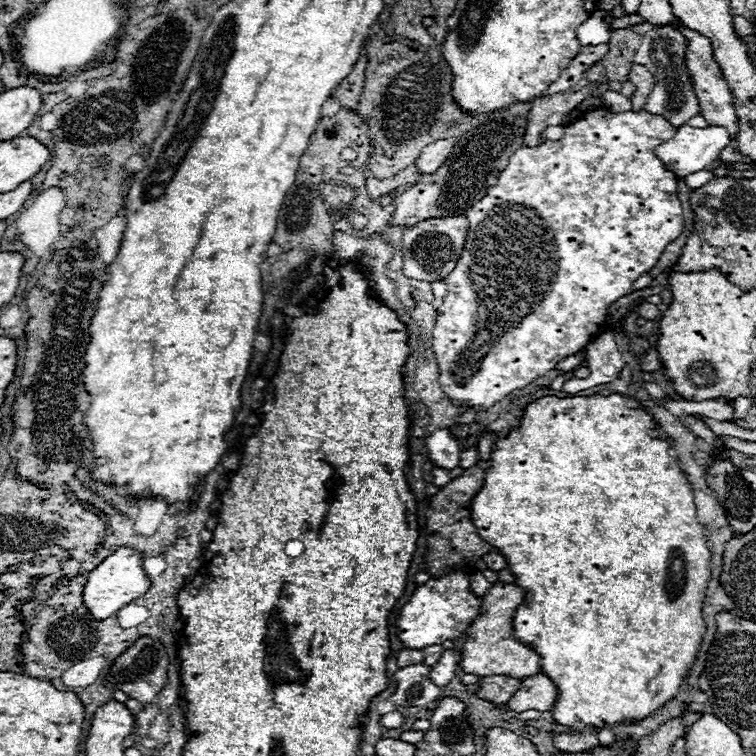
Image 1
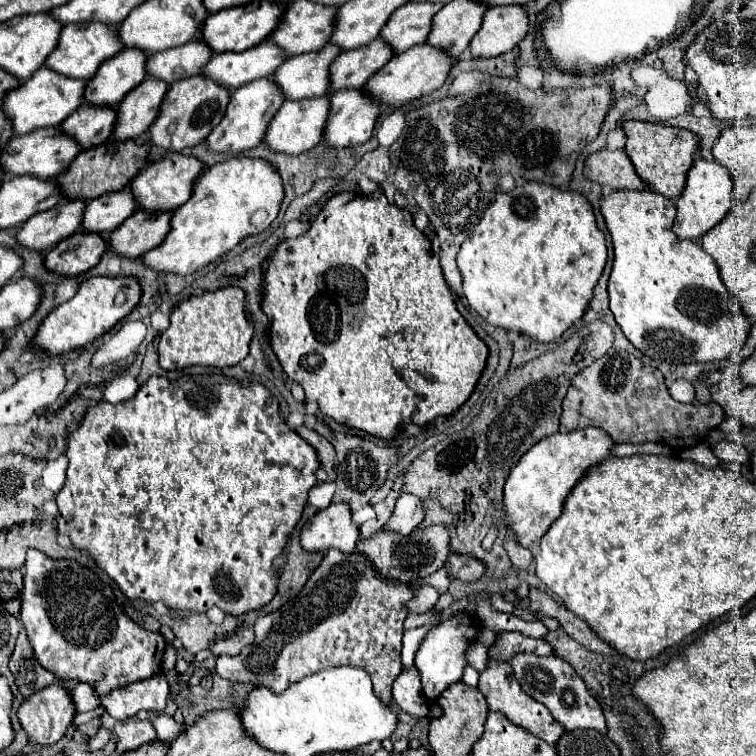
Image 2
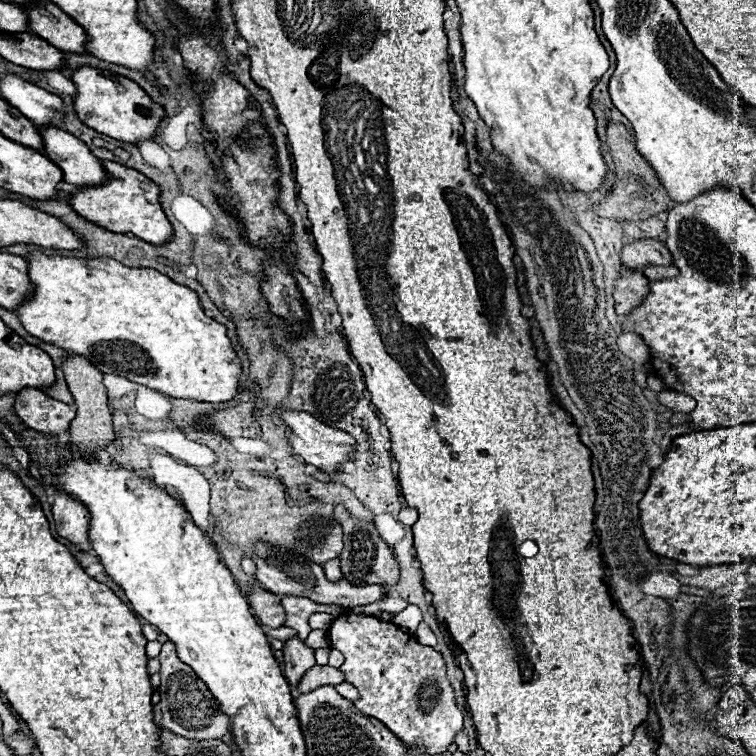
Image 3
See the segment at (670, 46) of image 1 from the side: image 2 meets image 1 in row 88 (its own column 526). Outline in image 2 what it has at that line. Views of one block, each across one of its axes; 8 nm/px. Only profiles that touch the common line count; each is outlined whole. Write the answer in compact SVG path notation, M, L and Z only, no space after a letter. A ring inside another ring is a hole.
M518 652L508 660L508 664L512 666L514 676L520 682L522 690L534 700L542 702L566 730L594 728L594 730L606 732L606 720L602 714L602 706L590 694L584 680L574 672L574 668L566 660L558 656L536 656L536 654Z

